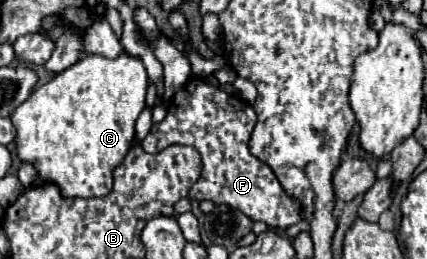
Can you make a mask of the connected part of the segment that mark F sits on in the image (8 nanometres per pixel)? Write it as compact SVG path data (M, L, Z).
M192 76L172 98L168 114L160 124L154 124L142 140L148 154L158 154L172 144L190 144L198 148L204 164L204 174L190 188L190 200L210 200L214 204L228 204L244 212L250 220L260 220L270 228L282 228L302 220L300 206L292 200L268 164L260 162L248 152L248 140L256 124L254 108L236 94L228 94L200 76Z

